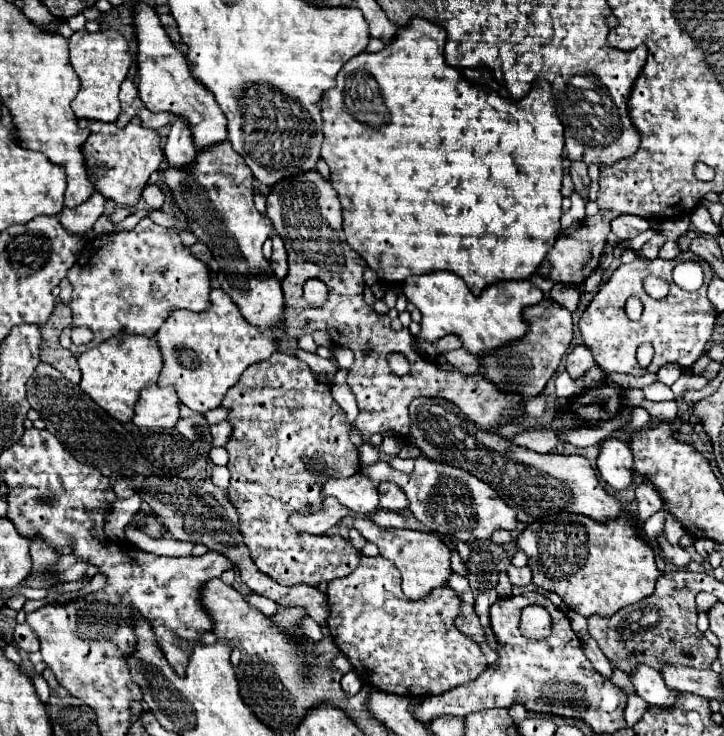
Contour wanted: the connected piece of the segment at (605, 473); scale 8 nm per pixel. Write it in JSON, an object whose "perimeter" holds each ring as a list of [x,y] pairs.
{"perimeter":[[[609,437],[601,443],[597,469],[607,485],[611,485],[617,491],[627,489],[633,479],[631,465],[633,465],[633,455],[625,441],[617,437]]]}

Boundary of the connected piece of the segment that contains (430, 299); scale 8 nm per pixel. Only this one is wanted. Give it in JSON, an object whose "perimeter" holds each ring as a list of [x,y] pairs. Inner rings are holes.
{"perimeter":[[[437,271],[437,273],[429,273],[429,275],[413,275],[403,283],[401,291],[407,297],[407,301],[411,301],[423,315],[421,331],[419,331],[421,341],[435,343],[443,335],[457,335],[463,343],[463,349],[467,349],[475,357],[487,355],[493,349],[499,349],[503,343],[513,343],[513,339],[523,337],[527,333],[527,321],[523,319],[523,311],[543,299],[541,289],[537,285],[533,285],[531,281],[505,281],[493,284],[491,287],[487,287],[479,297],[475,297],[467,289],[463,279],[459,279],[457,275],[447,273],[447,271]]]}

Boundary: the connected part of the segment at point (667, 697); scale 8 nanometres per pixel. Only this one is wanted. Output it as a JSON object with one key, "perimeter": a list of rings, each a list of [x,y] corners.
{"perimeter":[[[639,665],[631,673],[631,681],[637,689],[637,695],[641,695],[649,705],[675,707],[675,703],[679,699],[679,691],[669,689],[663,681],[663,675],[647,665]]]}

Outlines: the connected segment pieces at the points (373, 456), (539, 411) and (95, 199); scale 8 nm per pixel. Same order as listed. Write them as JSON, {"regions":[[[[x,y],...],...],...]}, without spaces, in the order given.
{"regions":[[[[363,443],[359,447],[359,459],[361,459],[361,465],[367,467],[367,463],[377,463],[379,461],[379,451],[371,445],[371,443]]],[[[537,395],[535,399],[529,399],[527,403],[525,403],[525,411],[527,411],[527,415],[529,417],[541,417],[543,415],[543,411],[546,409],[546,400],[543,395]]],[[[95,193],[89,201],[85,201],[79,207],[63,207],[59,215],[59,223],[63,223],[65,231],[71,231],[73,235],[83,235],[89,229],[93,229],[93,223],[103,215],[105,211],[105,197]]]]}

